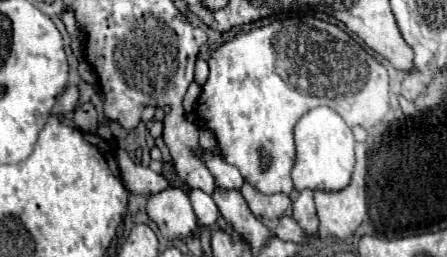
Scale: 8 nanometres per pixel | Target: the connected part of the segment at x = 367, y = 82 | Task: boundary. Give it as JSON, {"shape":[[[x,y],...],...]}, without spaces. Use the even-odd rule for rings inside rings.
{"shape":[[[288,17],[250,31],[240,31],[234,35],[234,39],[212,51],[208,67],[210,75],[194,107],[196,125],[214,133],[222,159],[238,167],[244,181],[264,195],[290,193],[294,189],[290,179],[290,171],[296,161],[294,125],[310,109],[326,105],[334,109],[350,127],[360,125],[366,129],[382,123],[388,113],[390,89],[386,67],[368,55],[362,45],[340,27],[316,17]],[[262,151],[270,159],[266,169],[262,167]]]}

